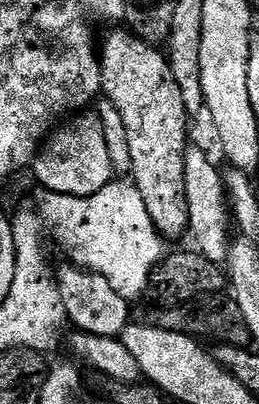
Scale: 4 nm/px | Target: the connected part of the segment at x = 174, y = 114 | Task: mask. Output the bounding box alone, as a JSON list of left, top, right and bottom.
[98,30,190,236]

